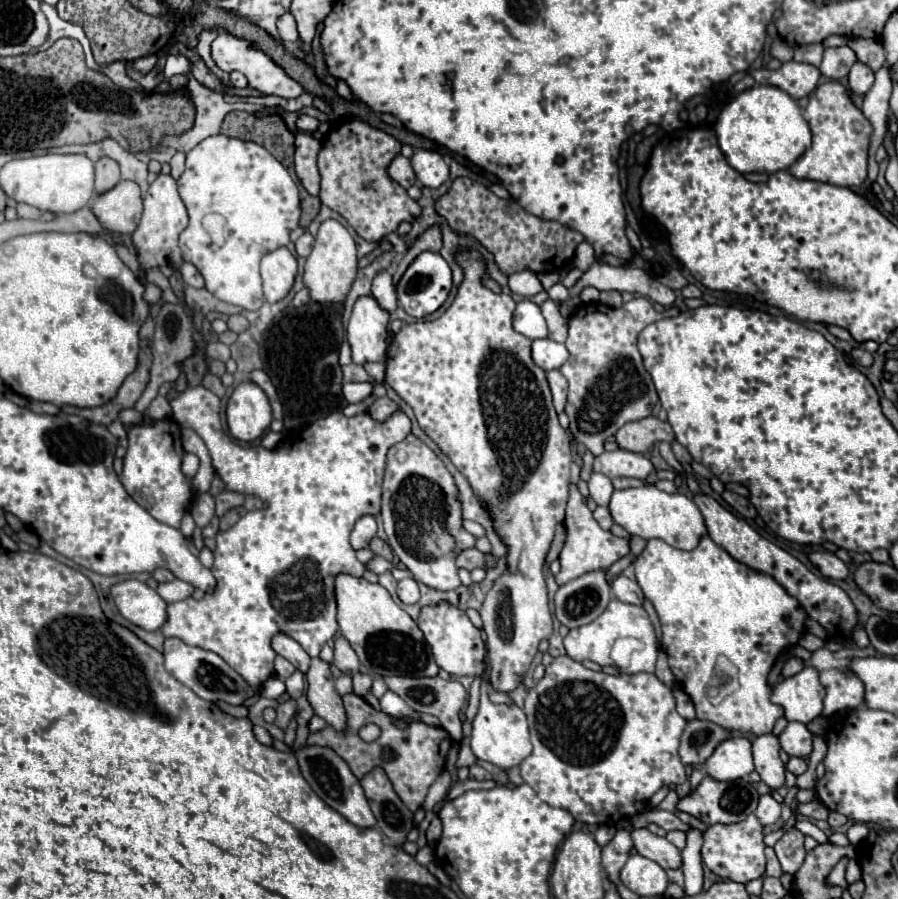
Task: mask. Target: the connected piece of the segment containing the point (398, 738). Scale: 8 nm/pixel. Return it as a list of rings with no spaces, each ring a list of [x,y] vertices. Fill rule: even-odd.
[[[344,694],[344,708],[348,716],[348,730],[346,732],[334,732],[330,726],[326,726],[320,732],[314,732],[308,736],[308,746],[328,746],[332,748],[354,772],[356,778],[362,778],[368,774],[374,766],[382,766],[384,772],[388,774],[396,794],[400,800],[408,806],[408,810],[416,812],[432,782],[442,774],[448,750],[452,748],[452,738],[442,726],[432,726],[420,720],[410,720],[406,722],[406,728],[398,728],[394,724],[394,718],[390,714],[384,714],[380,710],[374,710],[362,696],[356,694]],[[366,724],[378,724],[382,728],[382,734],[374,742],[364,742],[358,736],[358,730]]]

